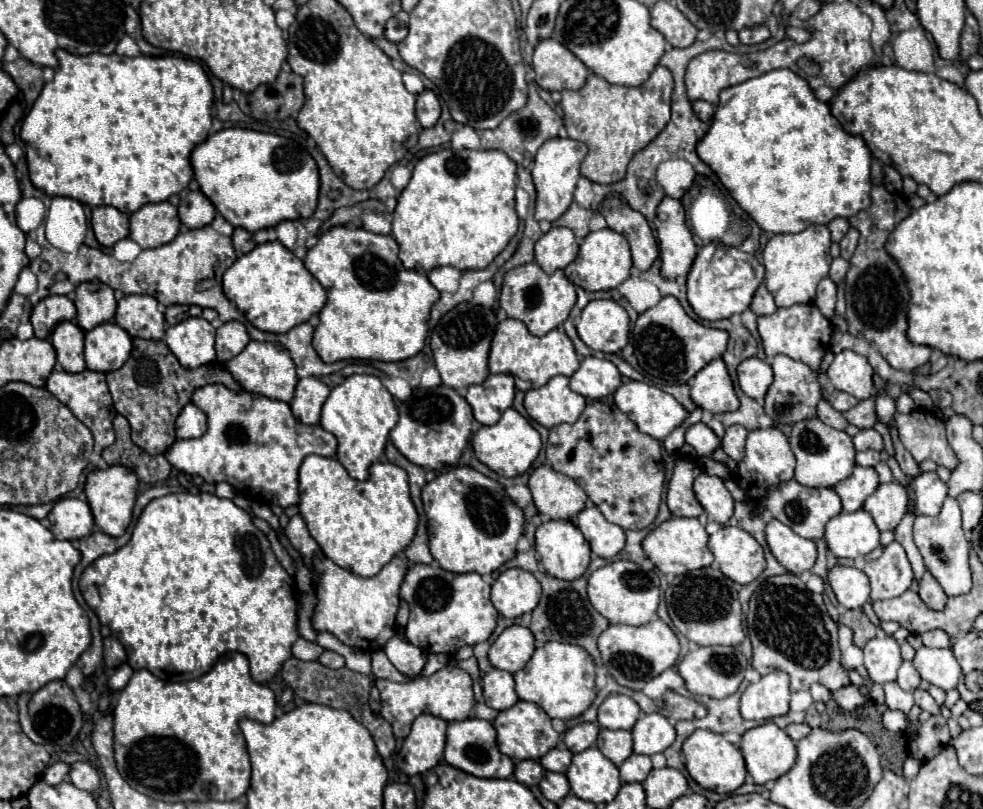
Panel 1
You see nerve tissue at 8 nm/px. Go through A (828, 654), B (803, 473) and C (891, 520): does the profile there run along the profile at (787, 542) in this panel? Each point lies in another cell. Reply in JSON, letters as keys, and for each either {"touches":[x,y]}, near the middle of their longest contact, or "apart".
{"A":{"touches":[793,573]},"B":"apart","C":"apart"}

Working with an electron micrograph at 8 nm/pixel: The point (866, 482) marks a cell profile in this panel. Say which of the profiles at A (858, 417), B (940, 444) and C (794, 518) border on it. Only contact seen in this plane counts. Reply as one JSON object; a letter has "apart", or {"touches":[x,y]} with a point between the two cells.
{"A":"apart","B":"apart","C":{"touches":[839,498]}}

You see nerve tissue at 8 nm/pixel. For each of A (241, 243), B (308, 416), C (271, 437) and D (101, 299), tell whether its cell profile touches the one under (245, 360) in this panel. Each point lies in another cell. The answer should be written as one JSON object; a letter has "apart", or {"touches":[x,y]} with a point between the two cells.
{"A":"apart","B":{"touches":[294,390]},"C":{"touches":[264,395]},"D":"apart"}

